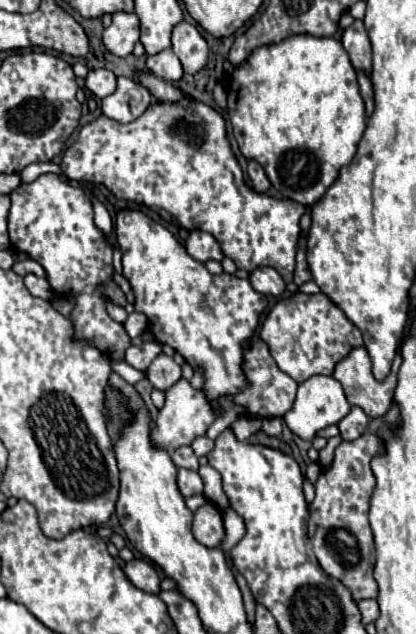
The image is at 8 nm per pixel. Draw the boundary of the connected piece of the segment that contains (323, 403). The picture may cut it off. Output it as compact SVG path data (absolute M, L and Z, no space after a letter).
M314 375L310 379L306 379L304 383L300 383L294 407L284 415L284 423L288 425L288 429L292 433L310 441L310 439L314 439L316 431L320 431L328 425L336 425L342 417L348 415L348 411L350 411L350 403L346 401L340 381L336 381L334 377L326 377L326 375Z

